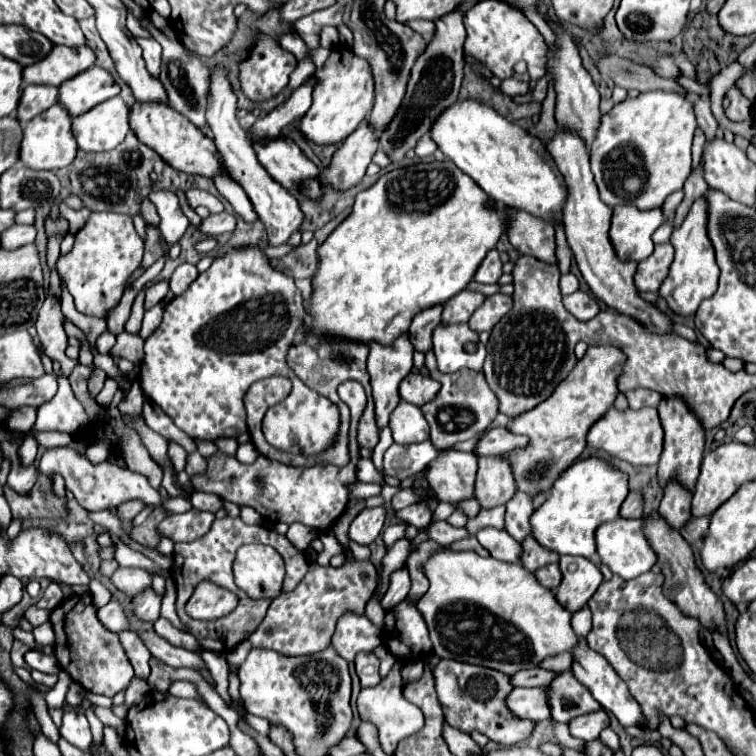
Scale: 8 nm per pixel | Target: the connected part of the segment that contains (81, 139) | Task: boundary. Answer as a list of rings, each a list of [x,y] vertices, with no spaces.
[[[121,97],[95,105],[91,111],[73,117],[73,137],[81,151],[111,151],[127,135],[129,107]]]

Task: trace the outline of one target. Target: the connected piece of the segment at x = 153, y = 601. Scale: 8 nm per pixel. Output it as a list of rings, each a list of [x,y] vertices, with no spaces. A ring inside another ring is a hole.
[[[153,587],[143,589],[139,595],[133,597],[131,605],[133,605],[133,613],[137,619],[141,621],[149,621],[155,623],[159,619],[159,607],[161,607],[161,595],[153,591]]]

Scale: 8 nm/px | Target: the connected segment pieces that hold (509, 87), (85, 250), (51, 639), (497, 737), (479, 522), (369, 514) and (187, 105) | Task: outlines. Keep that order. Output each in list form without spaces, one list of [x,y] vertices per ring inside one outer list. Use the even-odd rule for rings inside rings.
[[[505,79],[501,82],[499,90],[509,96],[524,95],[528,92],[529,82],[523,82],[516,79]]]
[[[91,213],[89,221],[75,233],[75,245],[69,255],[59,257],[57,273],[65,279],[75,299],[77,311],[93,317],[105,317],[123,295],[123,289],[143,259],[143,241],[137,235],[129,215]]]
[[[43,623],[43,625],[35,627],[33,637],[37,639],[37,643],[55,643],[55,631],[53,631],[51,623]]]
[[[441,659],[435,667],[435,689],[445,713],[445,721],[463,731],[473,733],[479,731],[495,741],[499,747],[513,747],[519,741],[527,741],[535,729],[535,721],[531,719],[515,719],[511,711],[507,711],[507,695],[513,691],[511,677],[499,673],[495,669],[469,665],[453,659]]]
[[[495,507],[495,509],[481,509],[481,513],[475,519],[469,519],[466,529],[469,535],[475,535],[483,527],[495,527],[503,529],[503,517],[505,517],[505,507]]]
[[[383,507],[363,509],[349,527],[349,539],[359,545],[371,545],[375,541],[375,537],[381,533],[385,517],[387,517],[387,513]]]
[[[147,25],[147,29],[163,47],[163,63],[161,63],[161,77],[159,79],[167,91],[169,105],[173,109],[177,109],[181,115],[185,115],[195,127],[199,127],[199,129],[205,127],[207,125],[205,111],[207,111],[207,97],[209,97],[209,69],[197,57],[189,55],[187,49],[179,43],[179,39],[169,39],[153,25]]]

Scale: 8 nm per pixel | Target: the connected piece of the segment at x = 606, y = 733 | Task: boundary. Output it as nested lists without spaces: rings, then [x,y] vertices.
[[[605,728],[599,736],[600,740],[607,745],[614,753],[620,749],[619,738],[616,733],[610,728]]]

